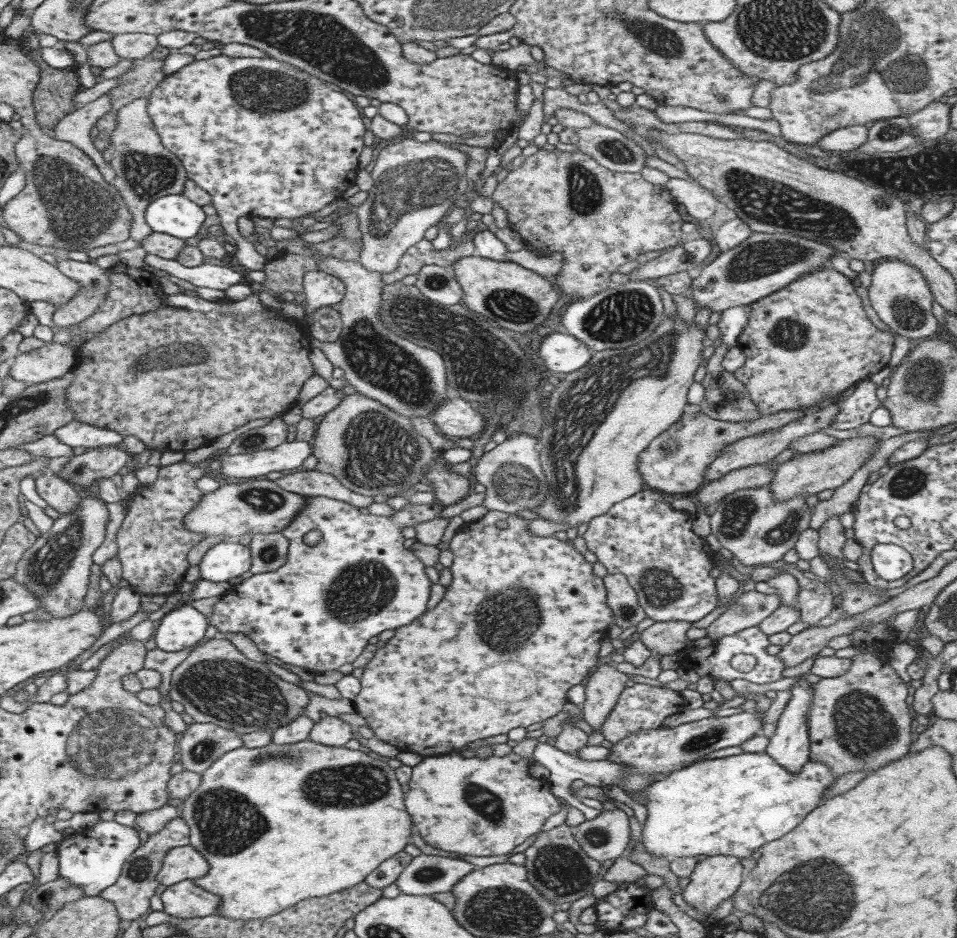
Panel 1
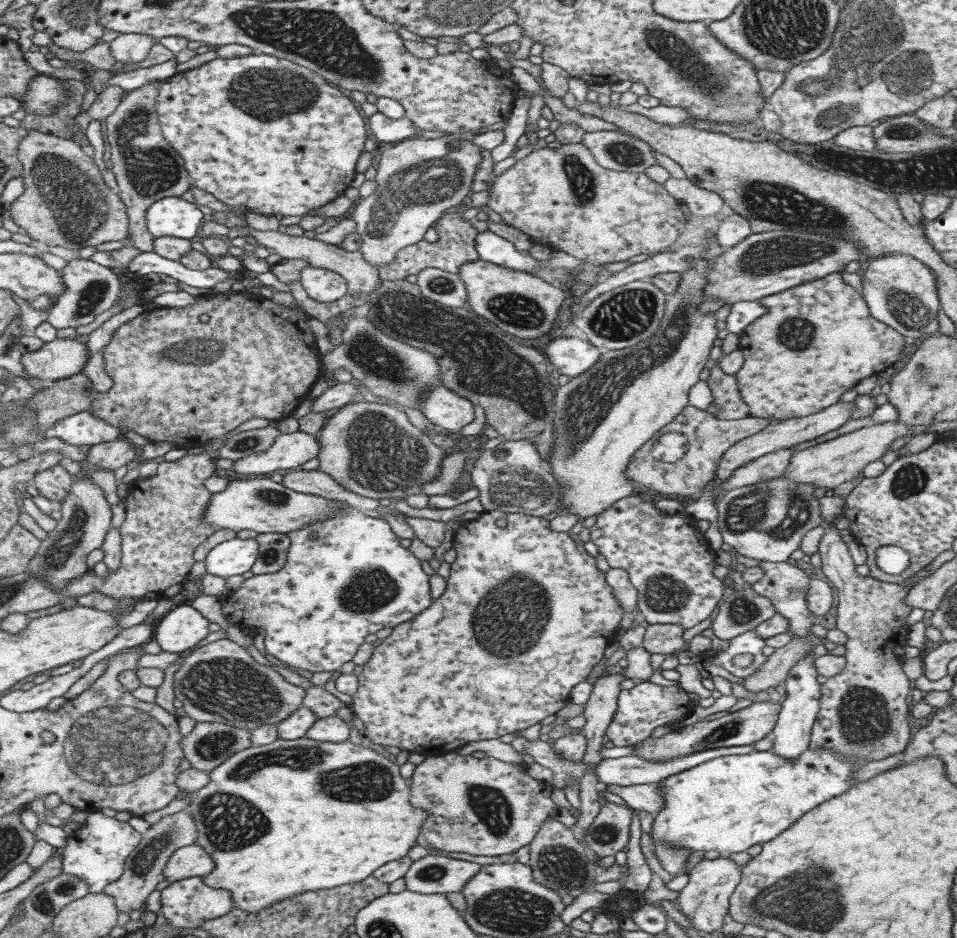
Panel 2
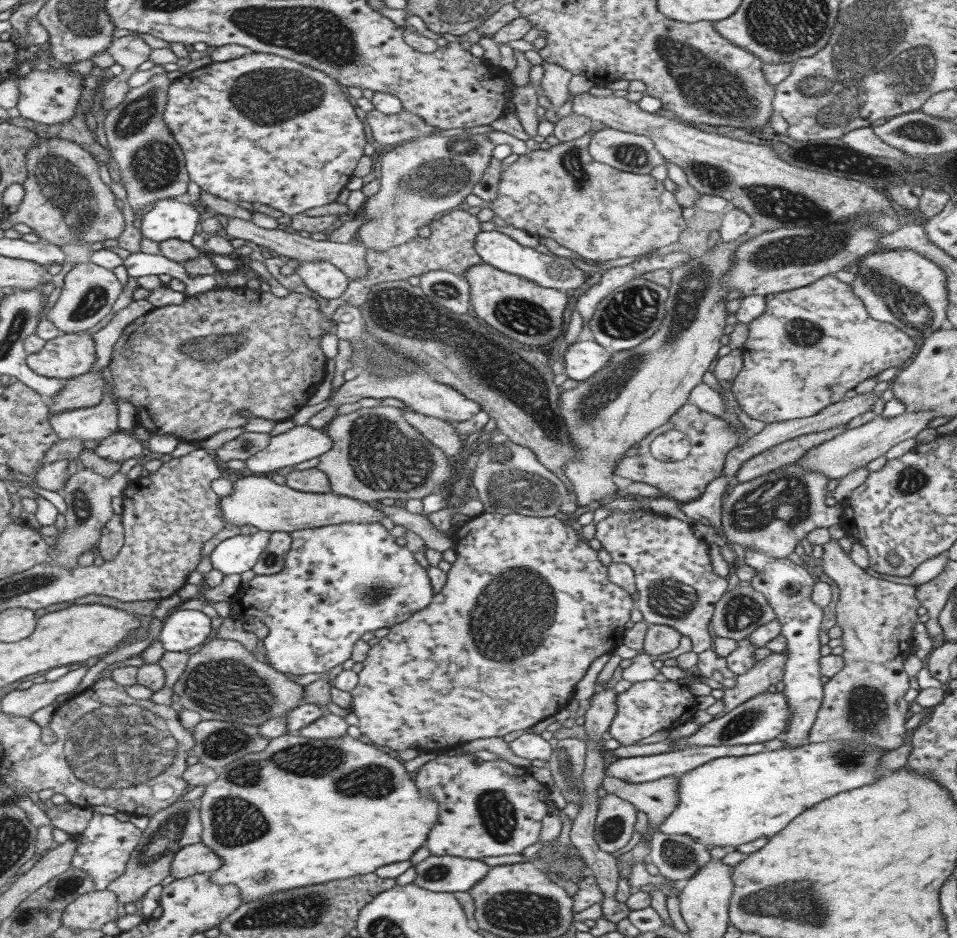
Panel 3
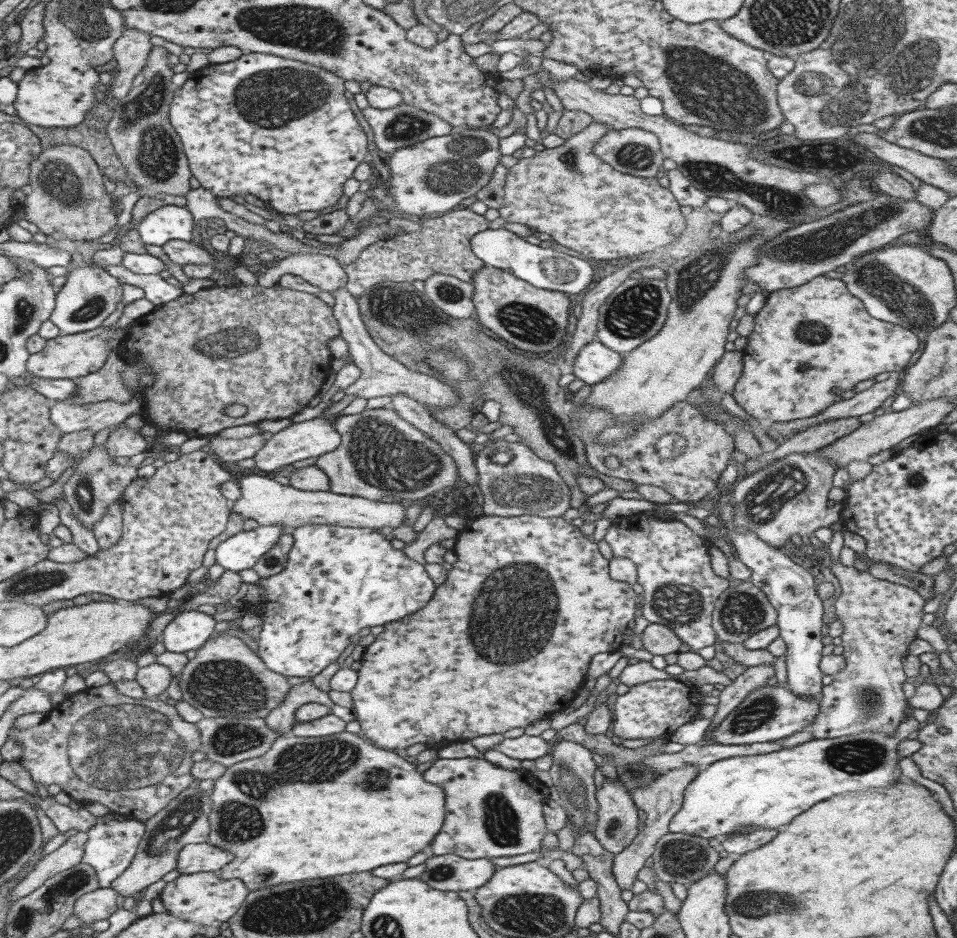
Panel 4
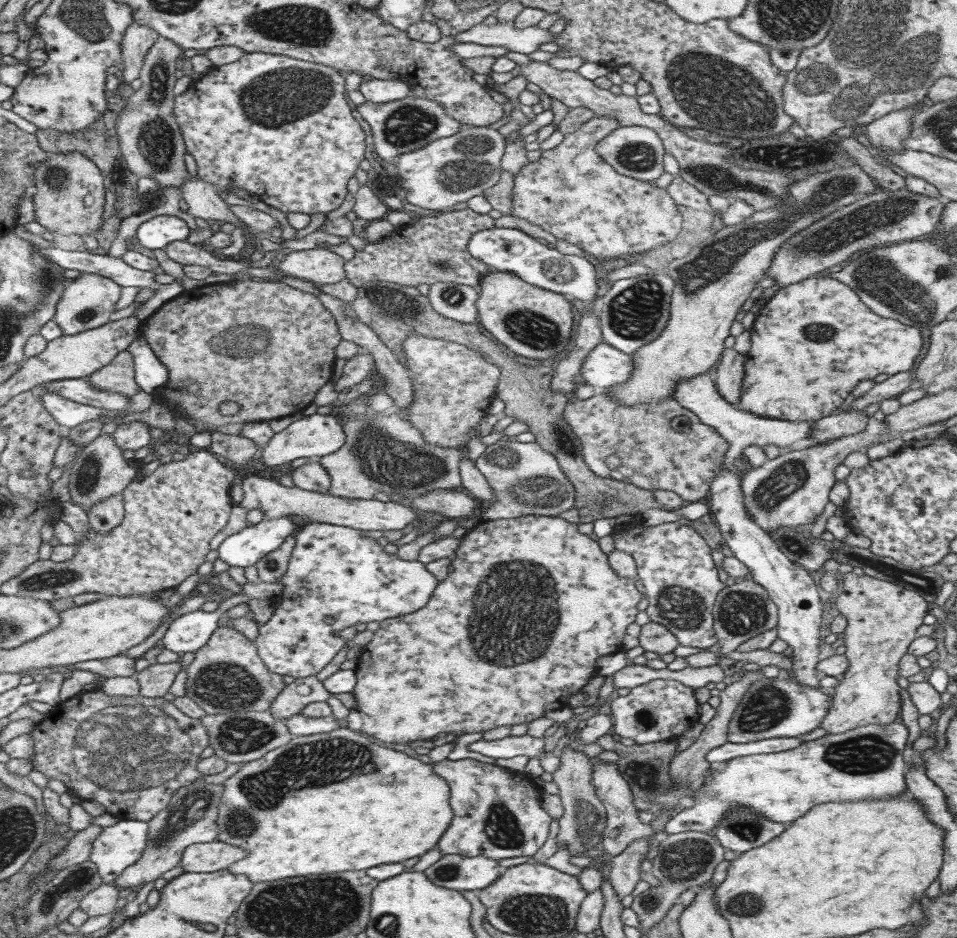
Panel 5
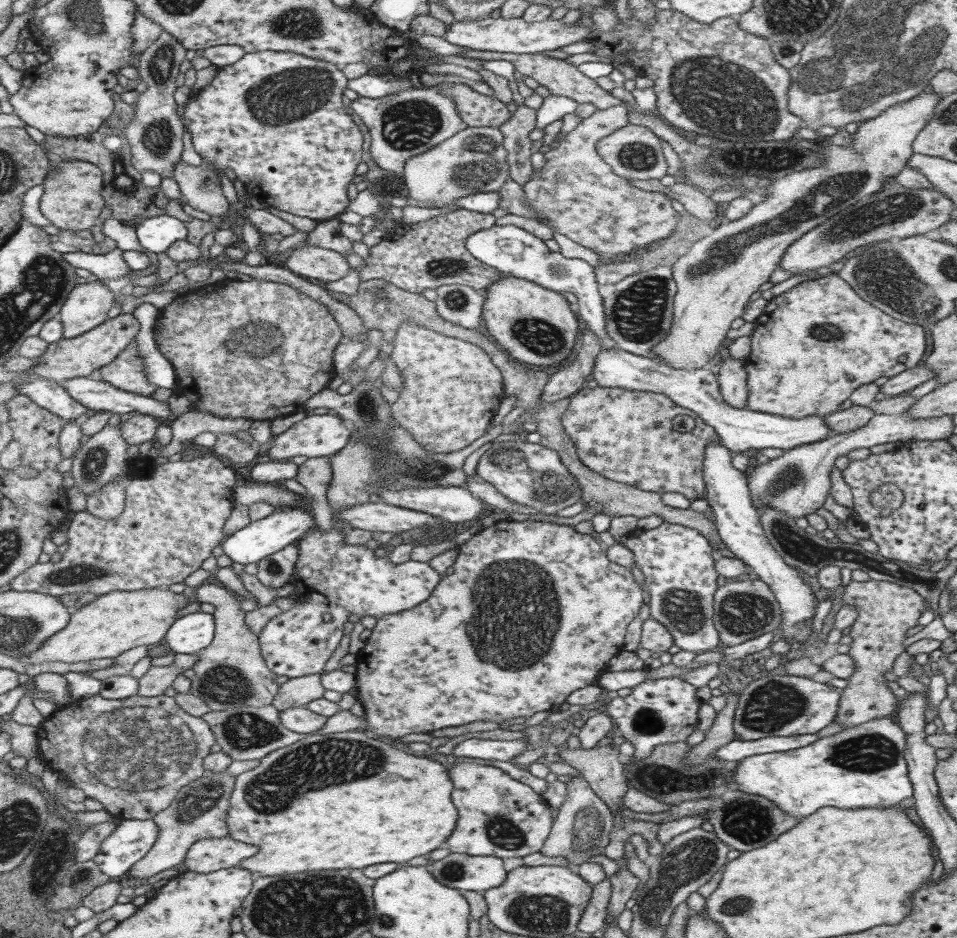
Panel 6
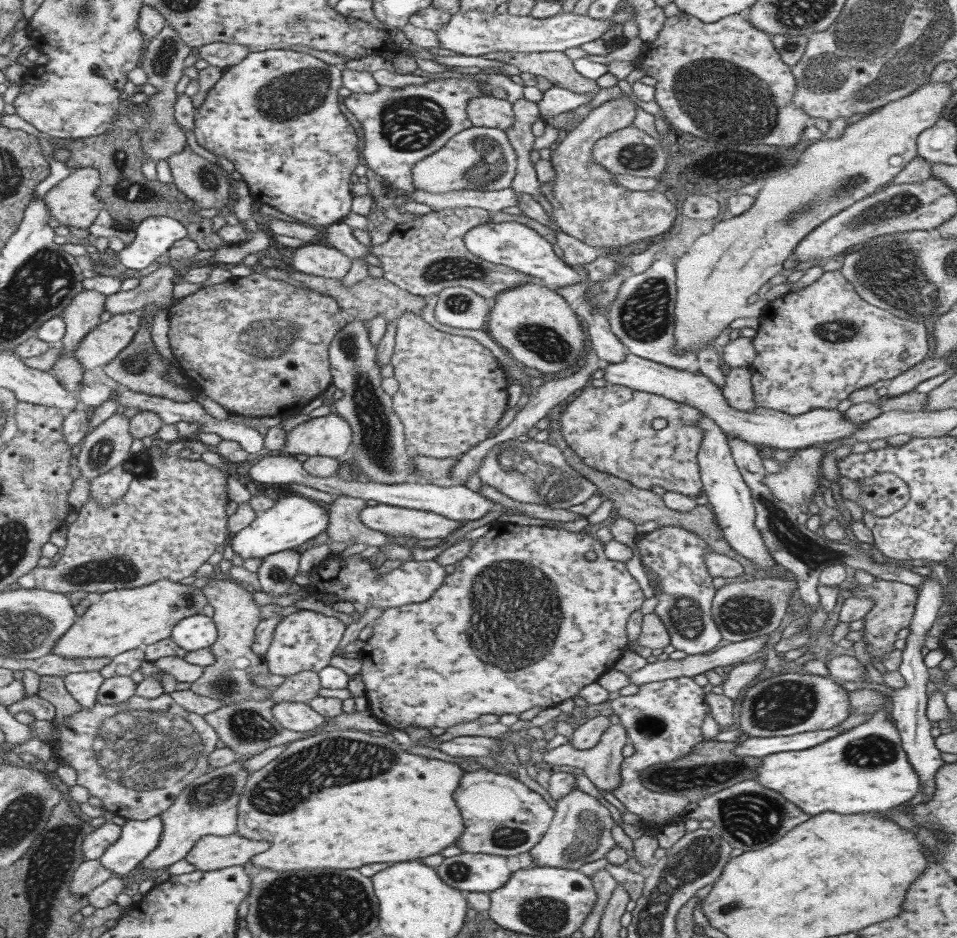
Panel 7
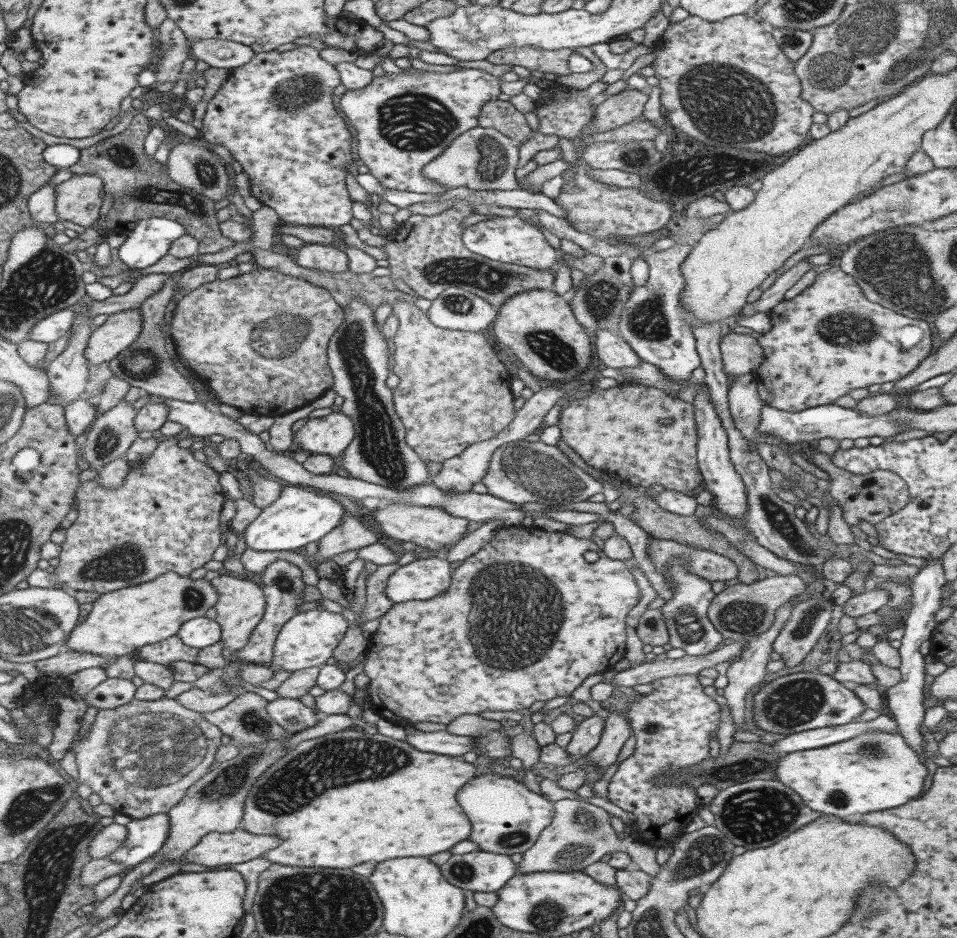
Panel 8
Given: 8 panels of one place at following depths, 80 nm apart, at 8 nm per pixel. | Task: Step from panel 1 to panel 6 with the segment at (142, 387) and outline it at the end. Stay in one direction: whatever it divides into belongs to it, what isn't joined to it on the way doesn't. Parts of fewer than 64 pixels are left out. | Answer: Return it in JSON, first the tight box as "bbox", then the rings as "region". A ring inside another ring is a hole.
{"bbox":[153,278,342,421],"region":[[[255,278],[247,281],[225,279],[218,283],[177,294],[164,307],[159,311],[158,318],[156,319],[156,322],[160,322],[160,329],[155,332],[153,331],[154,345],[163,355],[163,358],[173,367],[176,378],[175,390],[178,389],[183,393],[189,394],[194,410],[201,410],[219,418],[252,419],[253,421],[283,417],[303,410],[306,400],[322,388],[326,388],[333,377],[332,352],[342,337],[338,324],[331,317],[329,311],[327,311],[327,307],[319,304],[319,302],[315,302],[305,293],[292,286]]]}

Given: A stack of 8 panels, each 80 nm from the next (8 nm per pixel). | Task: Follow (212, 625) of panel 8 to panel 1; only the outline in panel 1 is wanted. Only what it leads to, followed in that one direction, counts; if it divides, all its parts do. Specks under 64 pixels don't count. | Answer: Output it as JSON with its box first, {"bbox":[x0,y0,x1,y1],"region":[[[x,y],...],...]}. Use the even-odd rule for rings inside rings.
{"bbox":[152,606,208,652],"region":[[[175,606],[157,621],[152,636],[155,647],[164,652],[177,652],[199,643],[208,626],[202,612],[196,606]]]}

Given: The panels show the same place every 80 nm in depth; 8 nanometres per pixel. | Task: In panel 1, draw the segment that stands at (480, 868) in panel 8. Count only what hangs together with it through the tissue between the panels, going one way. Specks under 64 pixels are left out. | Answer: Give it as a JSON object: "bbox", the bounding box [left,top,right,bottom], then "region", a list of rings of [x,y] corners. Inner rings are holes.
{"bbox":[393,853,475,895],"region":[[[421,853],[413,857],[393,884],[403,894],[431,895],[449,892],[475,866],[458,858]]]}

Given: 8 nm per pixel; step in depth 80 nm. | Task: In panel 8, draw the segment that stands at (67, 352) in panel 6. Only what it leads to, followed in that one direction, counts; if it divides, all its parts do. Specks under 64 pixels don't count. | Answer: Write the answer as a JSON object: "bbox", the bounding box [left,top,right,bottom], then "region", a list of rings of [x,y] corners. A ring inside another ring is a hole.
{"bbox":[83,309,141,364],"region":[[[130,309],[107,316],[107,320],[90,332],[83,349],[83,356],[89,364],[107,362],[127,348],[141,330],[141,312]]]}

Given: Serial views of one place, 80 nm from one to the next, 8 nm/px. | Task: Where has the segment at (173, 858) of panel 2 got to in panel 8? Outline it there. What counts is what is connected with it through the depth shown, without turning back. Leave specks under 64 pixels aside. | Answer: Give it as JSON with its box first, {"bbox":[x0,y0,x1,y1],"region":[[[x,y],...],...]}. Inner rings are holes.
{"bbox":[182,827,280,868],"region":[[[238,827],[233,832],[207,833],[195,846],[184,852],[182,859],[207,868],[241,864],[251,858],[261,857],[264,852],[273,851],[279,844],[280,838],[276,836],[249,834]]]}

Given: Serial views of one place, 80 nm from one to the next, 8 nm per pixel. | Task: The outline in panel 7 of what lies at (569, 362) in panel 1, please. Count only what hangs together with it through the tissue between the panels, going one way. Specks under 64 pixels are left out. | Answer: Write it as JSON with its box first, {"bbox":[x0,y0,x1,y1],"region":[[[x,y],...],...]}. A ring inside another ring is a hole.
{"bbox":[601,352,864,451],"region":[[[629,352],[618,363],[603,364],[601,368],[603,370],[602,378],[609,385],[620,384],[639,392],[653,392],[667,397],[669,400],[691,405],[700,414],[710,418],[722,430],[726,440],[732,434],[739,440],[754,446],[761,444],[761,446],[769,446],[769,448],[792,451],[851,436],[864,425],[863,422],[862,424],[849,422],[842,416],[842,412],[835,408],[833,410],[814,408],[795,416],[785,412],[777,412],[770,408],[759,407],[753,407],[748,411],[738,411],[725,402],[720,388],[698,370],[682,371],[674,369]]]}

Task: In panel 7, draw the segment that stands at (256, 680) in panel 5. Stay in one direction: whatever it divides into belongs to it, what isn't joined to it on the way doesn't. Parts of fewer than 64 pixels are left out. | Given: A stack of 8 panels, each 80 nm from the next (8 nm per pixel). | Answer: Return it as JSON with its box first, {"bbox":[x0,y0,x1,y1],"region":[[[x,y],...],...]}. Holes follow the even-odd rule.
{"bbox":[190,577,272,705],"region":[[[224,577],[220,580],[209,580],[201,588],[201,593],[207,599],[207,604],[213,607],[210,619],[216,628],[216,639],[209,647],[209,653],[213,655],[215,662],[202,667],[201,676],[190,683],[191,692],[213,700],[220,700],[223,705],[245,699],[269,699],[272,688],[259,687],[251,681],[251,676],[255,676],[255,674],[270,673],[264,658],[251,652],[254,630],[258,625],[257,616],[261,607],[261,605],[253,603],[253,591],[245,585]]]}

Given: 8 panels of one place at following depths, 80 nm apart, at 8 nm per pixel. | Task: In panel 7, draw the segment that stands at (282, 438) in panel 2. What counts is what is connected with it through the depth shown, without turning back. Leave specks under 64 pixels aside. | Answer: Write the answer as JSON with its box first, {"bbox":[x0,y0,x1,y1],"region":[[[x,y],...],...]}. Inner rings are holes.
{"bbox":[274,412,352,458],"region":[[[335,412],[310,418],[286,432],[283,446],[274,454],[305,454],[337,458],[347,450],[352,439],[348,422]]]}

